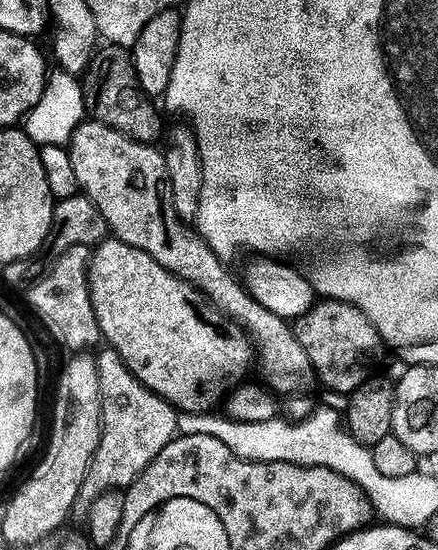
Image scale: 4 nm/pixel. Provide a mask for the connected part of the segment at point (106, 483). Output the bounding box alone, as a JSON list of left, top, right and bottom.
[78,375,179,507]

